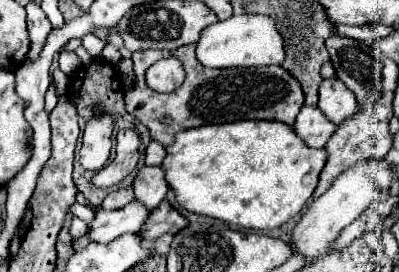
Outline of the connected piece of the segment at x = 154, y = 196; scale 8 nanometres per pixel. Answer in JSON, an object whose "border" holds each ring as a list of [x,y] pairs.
{"border":[[[143,166],[133,182],[135,200],[143,202],[149,210],[157,208],[165,200],[169,186],[163,178],[163,166]]]}

